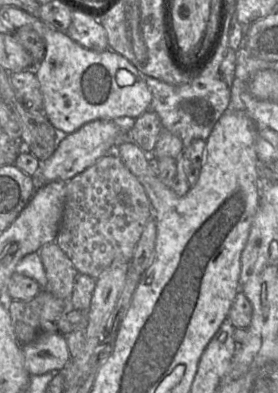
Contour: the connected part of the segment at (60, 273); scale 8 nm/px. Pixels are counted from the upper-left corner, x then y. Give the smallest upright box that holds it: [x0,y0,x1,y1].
[38,242,77,304]

